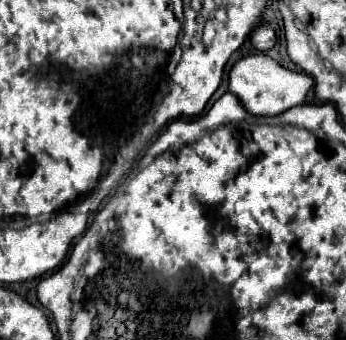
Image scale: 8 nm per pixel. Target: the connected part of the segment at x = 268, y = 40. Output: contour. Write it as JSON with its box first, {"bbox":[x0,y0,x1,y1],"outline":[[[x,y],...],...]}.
{"bbox":[251,24,275,52],"outline":[[[267,24],[257,26],[251,32],[251,44],[253,44],[253,48],[257,48],[261,52],[271,50],[275,46],[275,32],[273,32],[273,28],[269,28]]]}

